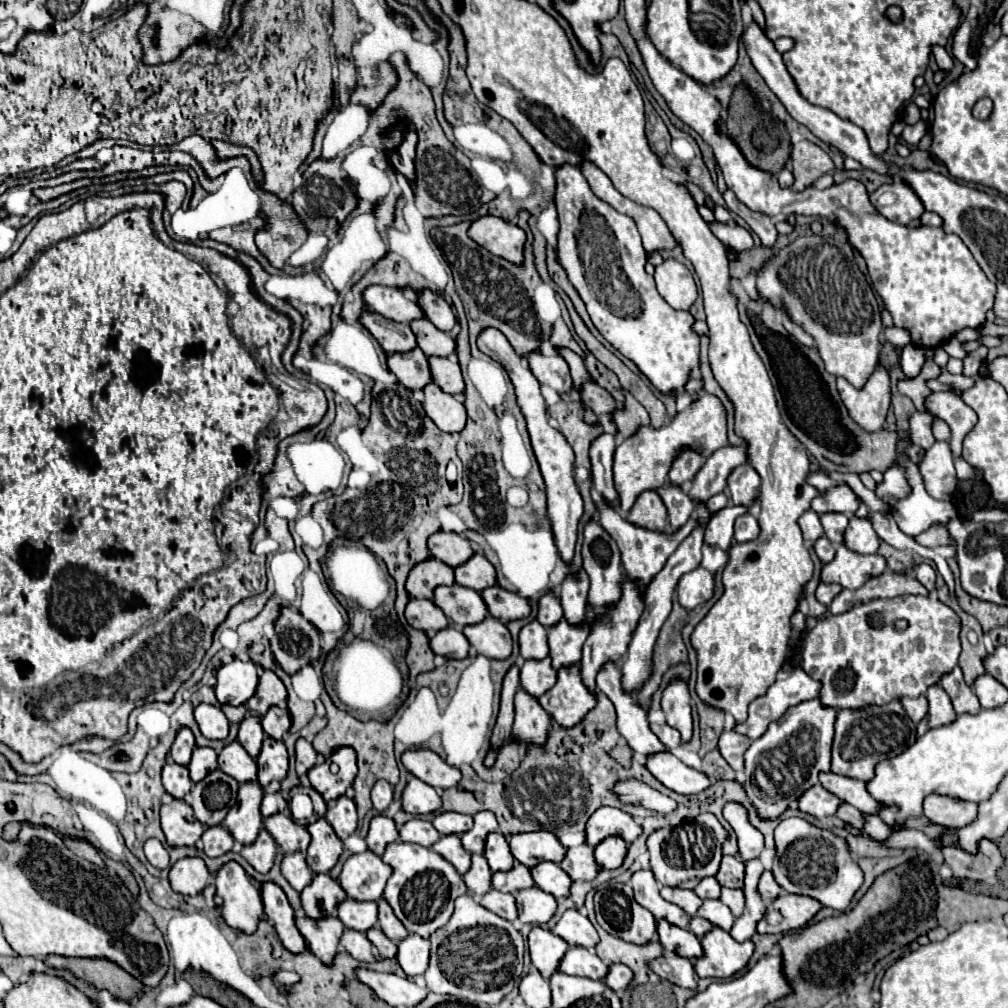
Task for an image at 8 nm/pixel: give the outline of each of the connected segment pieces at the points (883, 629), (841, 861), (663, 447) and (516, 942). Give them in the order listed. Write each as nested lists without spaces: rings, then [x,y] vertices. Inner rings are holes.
[[[896,596],[886,600],[872,600],[868,604],[856,606],[838,616],[824,616],[818,620],[814,630],[806,634],[800,668],[818,680],[820,692],[818,700],[824,708],[864,708],[864,706],[884,706],[892,700],[904,696],[916,698],[926,692],[928,686],[936,684],[944,674],[952,672],[958,664],[960,654],[960,618],[952,608],[930,596]],[[906,618],[910,624],[906,630],[896,630],[894,622]]]
[[[784,818],[778,822],[776,832],[776,858],[774,878],[790,894],[802,894],[818,900],[822,906],[834,910],[846,910],[854,892],[862,886],[864,874],[852,856],[846,840],[830,830],[818,828],[802,818]]]
[[[699,391],[696,395],[679,393],[676,396],[676,418],[658,430],[650,426],[642,426],[634,436],[626,438],[620,446],[616,446],[614,454],[614,486],[620,494],[620,512],[626,516],[636,502],[636,496],[646,490],[658,490],[666,486],[668,472],[676,460],[676,456],[684,448],[692,448],[700,452],[702,458],[712,456],[718,448],[728,444],[726,438],[726,412],[720,400],[706,391]]]
[[[464,894],[456,900],[456,910],[454,910],[452,918],[448,920],[448,924],[444,928],[436,930],[430,936],[430,942],[432,942],[430,966],[424,974],[424,978],[426,978],[428,990],[432,990],[436,994],[446,994],[462,1004],[472,1004],[472,1006],[482,1004],[482,1002],[498,1004],[514,988],[514,982],[522,978],[522,972],[524,972],[524,938],[522,938],[522,934],[512,926],[512,922],[486,910],[484,906],[474,902],[468,894]]]

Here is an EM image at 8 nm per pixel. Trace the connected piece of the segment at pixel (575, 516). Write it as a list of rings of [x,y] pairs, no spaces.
[[[486,328],[478,336],[478,348],[484,354],[488,354],[492,360],[502,364],[506,368],[512,384],[514,384],[516,402],[518,402],[518,406],[520,406],[520,410],[526,418],[532,448],[534,448],[536,460],[540,464],[544,482],[546,482],[546,492],[548,492],[548,514],[546,516],[548,516],[548,522],[550,522],[550,528],[552,528],[552,534],[554,534],[554,540],[556,540],[558,554],[564,560],[564,564],[570,566],[572,558],[574,558],[576,538],[578,538],[578,522],[584,514],[582,496],[580,496],[578,486],[574,482],[574,452],[572,452],[570,444],[566,442],[566,438],[554,426],[550,426],[550,416],[548,416],[548,410],[546,410],[546,404],[544,404],[544,396],[540,392],[540,382],[530,372],[530,366],[528,366],[526,358],[522,358],[514,352],[514,348],[506,340],[506,336],[496,328]]]

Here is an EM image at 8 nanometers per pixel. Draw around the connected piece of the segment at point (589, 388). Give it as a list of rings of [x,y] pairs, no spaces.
[[[584,382],[582,402],[586,406],[590,406],[596,414],[614,414],[618,408],[621,408],[618,402],[610,396],[610,392],[606,392],[604,388],[600,388],[594,382]]]

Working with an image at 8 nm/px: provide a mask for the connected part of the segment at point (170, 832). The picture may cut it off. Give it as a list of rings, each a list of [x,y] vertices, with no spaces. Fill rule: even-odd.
[[[172,800],[170,804],[164,804],[160,818],[166,842],[170,846],[194,846],[204,832],[204,826],[194,818],[192,808],[184,800]]]

